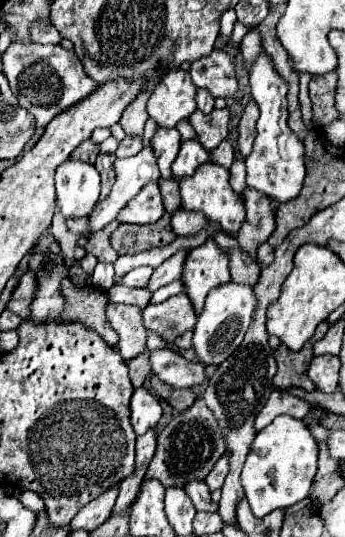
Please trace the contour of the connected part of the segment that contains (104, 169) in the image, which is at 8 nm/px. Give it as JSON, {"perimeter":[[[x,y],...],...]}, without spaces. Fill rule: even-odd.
{"perimeter":[[[106,153],[106,155],[98,155],[98,159],[94,163],[98,173],[102,175],[102,193],[100,193],[100,199],[104,199],[110,193],[112,185],[114,185],[114,169],[112,169],[114,159],[116,159],[116,155]]]}

